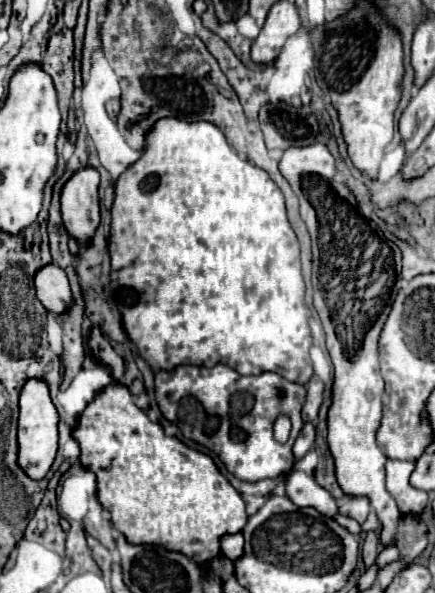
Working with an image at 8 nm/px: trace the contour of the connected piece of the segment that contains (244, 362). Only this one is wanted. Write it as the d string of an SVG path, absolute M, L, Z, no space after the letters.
M176 117L158 119L146 135L146 147L142 157L130 165L116 181L112 203L112 221L108 235L108 255L110 273L108 287L110 293L116 291L116 303L122 313L122 321L130 341L138 347L138 353L154 371L172 371L178 365L202 365L214 367L216 361L226 361L240 375L260 375L264 371L274 371L292 383L306 385L312 375L312 361L308 349L312 343L308 327L308 309L304 305L304 279L300 273L300 249L298 239L288 223L284 197L278 185L254 163L240 159L236 151L226 143L224 133L212 123L188 123Z

